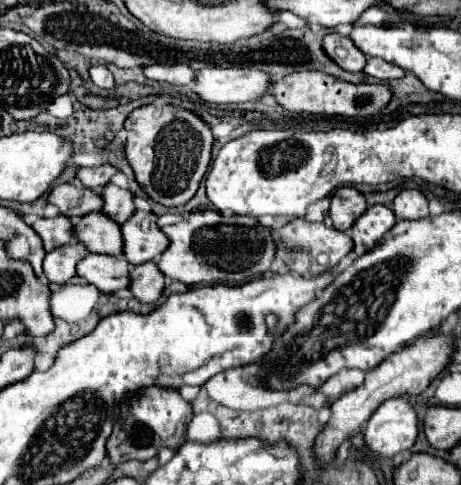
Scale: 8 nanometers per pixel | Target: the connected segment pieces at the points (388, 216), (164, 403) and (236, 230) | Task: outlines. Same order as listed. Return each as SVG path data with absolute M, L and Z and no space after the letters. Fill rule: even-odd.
M372 205L366 213L352 225L350 235L354 241L356 255L364 255L374 249L376 243L396 225L396 217L386 205Z
M174 387L144 389L142 393L138 393L138 397L132 399L130 415L124 417L120 423L116 423L114 433L110 435L110 441L106 443L110 461L114 465L126 463L130 459L148 461L148 459L156 457L160 447L168 447L168 449L176 451L186 439L188 423L192 421L192 417L194 417L192 403L182 399L178 389L174 389Z
M212 209L194 211L188 219L166 225L162 231L170 237L170 245L162 253L158 267L162 267L166 277L186 285L212 281L242 283L244 279L254 279L270 271L276 257L276 243L272 239L274 229L260 225L258 219L250 215L222 217L222 213Z

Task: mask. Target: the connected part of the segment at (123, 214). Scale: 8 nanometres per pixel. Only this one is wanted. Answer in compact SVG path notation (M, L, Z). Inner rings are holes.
M112 183L106 185L106 189L102 189L102 199L104 199L102 213L112 217L120 225L126 223L132 217L132 213L136 211L134 195L128 189L120 189Z

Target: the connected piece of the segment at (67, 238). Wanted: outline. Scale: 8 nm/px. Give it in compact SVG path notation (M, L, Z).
M58 215L54 219L38 219L32 227L42 237L46 251L54 251L56 247L62 247L74 239L74 225L70 217L64 215Z

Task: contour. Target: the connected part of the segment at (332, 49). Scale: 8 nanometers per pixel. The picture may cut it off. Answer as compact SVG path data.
M330 33L324 37L324 51L344 71L356 73L362 71L366 65L362 51L348 37L340 37L338 33Z

